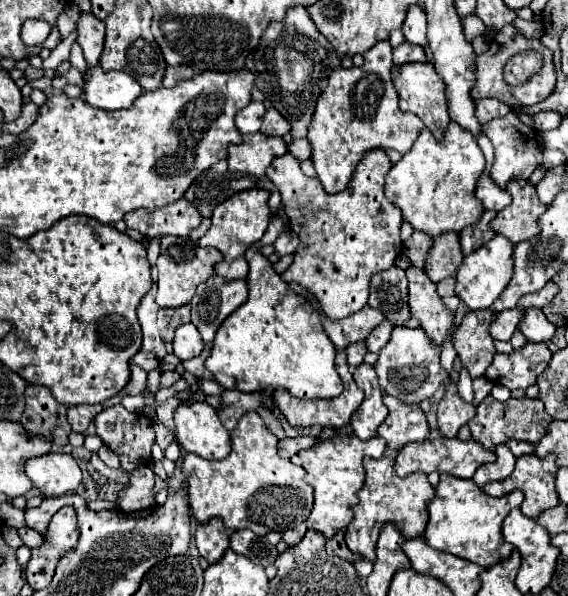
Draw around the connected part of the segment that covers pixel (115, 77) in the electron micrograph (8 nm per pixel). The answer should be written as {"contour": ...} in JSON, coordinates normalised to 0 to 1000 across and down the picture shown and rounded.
{"contour":[[[178,109],[146,122],[146,166],[181,186],[224,183],[252,156],[248,143],[220,119],[181,119]]]}

